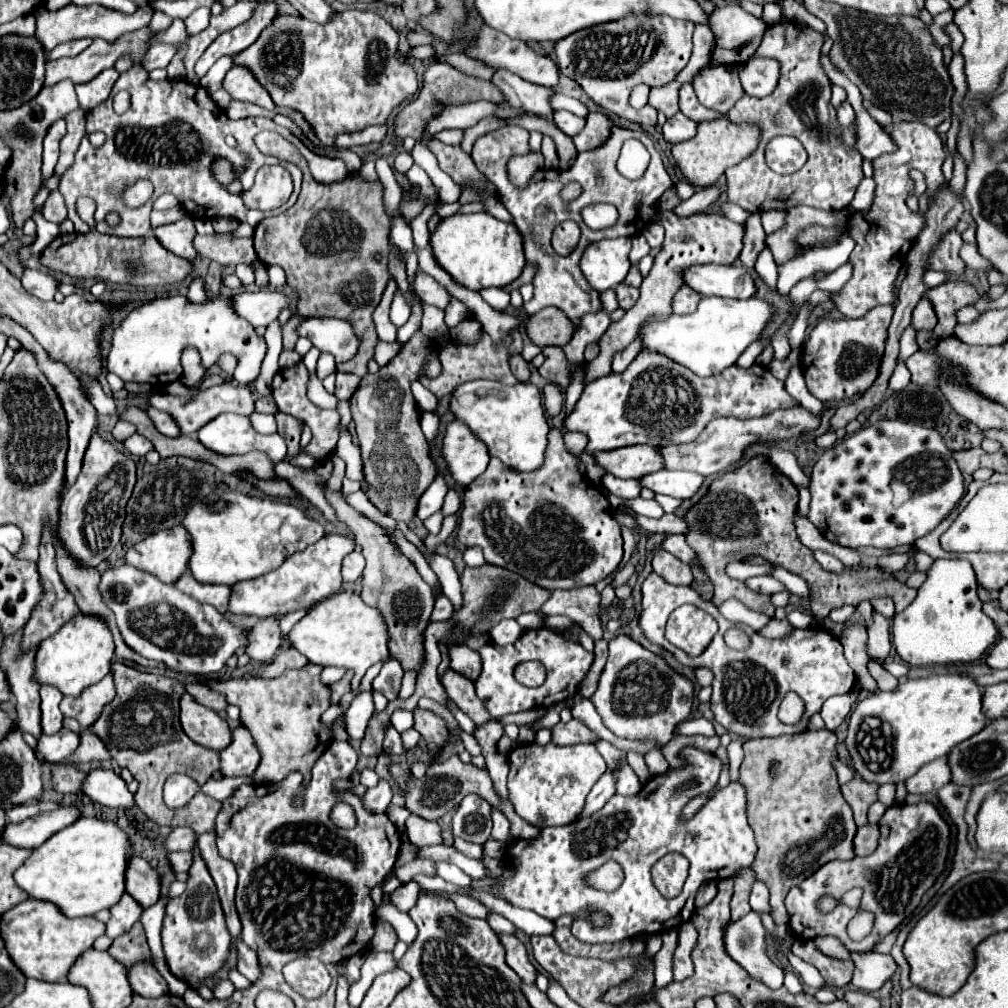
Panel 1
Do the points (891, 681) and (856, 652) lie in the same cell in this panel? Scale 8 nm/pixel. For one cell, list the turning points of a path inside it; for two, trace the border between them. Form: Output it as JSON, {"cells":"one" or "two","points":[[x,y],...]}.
{"cells":"two","points":[[870,662],[867,664],[867,668],[869,670],[869,673],[872,675],[873,679],[875,679],[877,683],[877,690]]}

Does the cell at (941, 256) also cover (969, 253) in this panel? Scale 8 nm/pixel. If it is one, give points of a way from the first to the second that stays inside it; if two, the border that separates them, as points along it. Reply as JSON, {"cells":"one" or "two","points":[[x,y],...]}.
{"cells":"two","points":[[963,243],[962,248],[960,249],[960,257],[964,260],[964,263],[966,263],[967,266]]}

